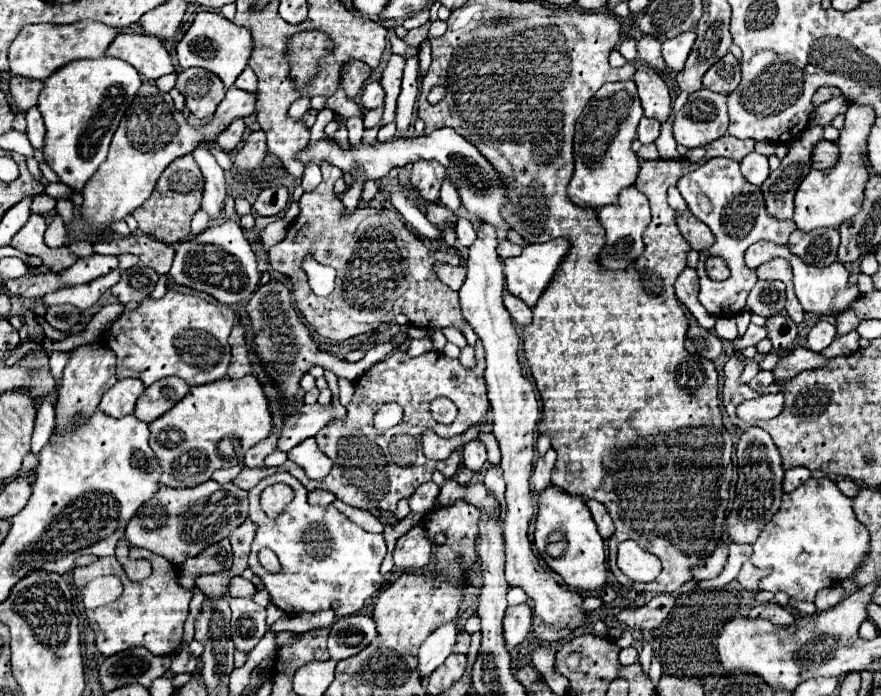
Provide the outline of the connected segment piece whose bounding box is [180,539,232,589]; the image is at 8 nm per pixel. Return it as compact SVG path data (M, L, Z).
M224 539L216 545L210 545L208 549L204 549L204 553L200 553L200 557L190 557L188 561L184 561L180 585L184 589L192 589L194 579L198 575L222 573L222 571L228 571L230 567L232 567L232 549L230 549L228 539Z

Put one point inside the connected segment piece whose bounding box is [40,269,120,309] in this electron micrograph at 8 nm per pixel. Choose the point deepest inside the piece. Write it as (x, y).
(84, 296)

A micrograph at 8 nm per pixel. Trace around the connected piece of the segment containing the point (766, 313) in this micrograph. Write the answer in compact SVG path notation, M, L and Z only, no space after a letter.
M758 281L748 295L746 309L750 313L762 315L762 317L772 317L772 315L778 315L784 311L784 303L786 303L784 283L780 283L780 281Z

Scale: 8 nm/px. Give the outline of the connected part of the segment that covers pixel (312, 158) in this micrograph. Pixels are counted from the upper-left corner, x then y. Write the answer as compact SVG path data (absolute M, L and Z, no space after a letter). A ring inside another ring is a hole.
M438 129L432 131L430 135L422 135L422 137L414 137L414 139L398 139L394 137L394 141L386 141L386 143L360 143L360 145L348 145L346 149L342 149L334 139L322 137L320 141L306 145L300 153L298 159L302 161L302 165L310 165L316 163L320 165L322 161L338 167L342 173L348 173L350 177L362 175L366 181L374 179L380 181L384 177L388 177L388 173L394 167L404 167L408 163L420 161L420 159L434 159L438 163L444 165L444 169L448 171L448 175L452 177L452 181L456 181L456 187L460 189L460 199L462 205L474 213L476 217L484 219L486 223L494 225L496 229L506 229L510 231L508 223L500 217L500 207L504 203L504 185L500 185L500 175L488 165L488 161L484 161L484 157L480 155L480 151L464 141L464 137L460 137L454 129Z

